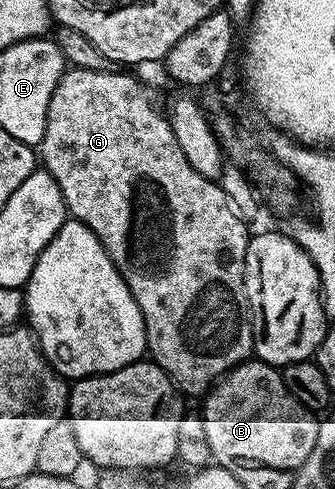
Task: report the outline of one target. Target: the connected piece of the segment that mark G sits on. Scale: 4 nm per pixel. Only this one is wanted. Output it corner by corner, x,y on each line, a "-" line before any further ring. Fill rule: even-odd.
67,68
59,85
52,92
51,102
47,109
47,126
44,130
40,146
41,164
56,179
60,191
64,195
64,203
69,216
75,221
84,223
100,239
106,253
114,261
118,273
128,283
140,311
144,315
146,328
146,347
155,365
170,376
170,380
187,398
198,397
210,392
219,379
235,369
241,361
247,360
254,351
254,336
250,326
250,304
246,302
246,284
244,283
244,259
248,251
251,234
246,233
247,222
242,221
232,211
232,203
228,203
228,195
222,190
218,181
210,181
192,163
188,163
184,151
180,151
180,143
170,126
169,116
154,106
150,93
133,77
130,71
96,71

